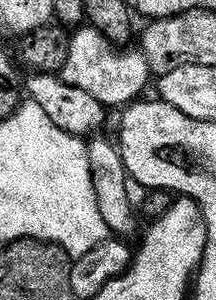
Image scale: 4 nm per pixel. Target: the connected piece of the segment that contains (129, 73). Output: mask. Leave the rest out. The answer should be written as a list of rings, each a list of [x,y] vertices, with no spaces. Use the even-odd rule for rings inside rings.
[[[90,25],[80,26],[76,31],[79,32],[74,32],[69,41],[69,57],[65,57],[61,78],[77,89],[83,89],[109,109],[119,109],[138,100],[149,78],[144,52],[117,49],[116,44],[110,43],[96,27]]]

